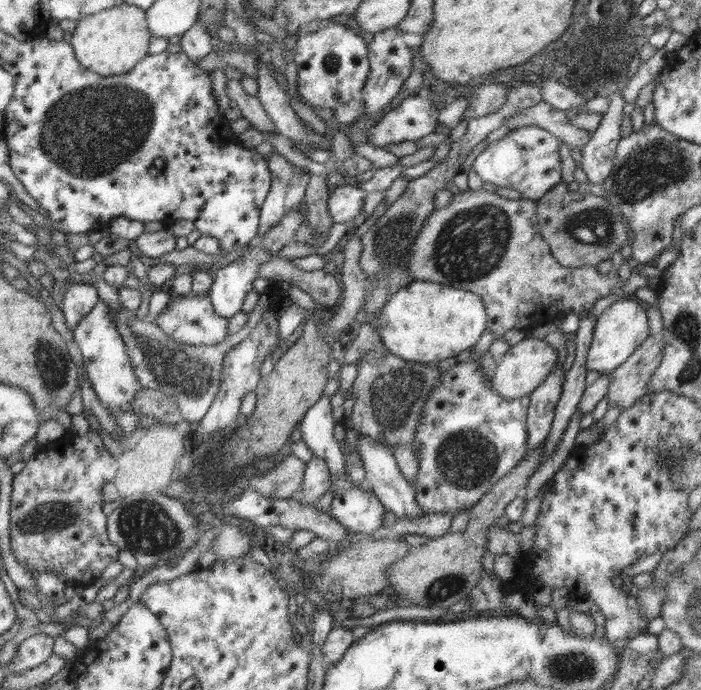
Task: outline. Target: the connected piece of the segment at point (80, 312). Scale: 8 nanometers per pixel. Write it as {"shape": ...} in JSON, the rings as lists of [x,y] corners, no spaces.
{"shape":[[[78,283],[67,286],[59,308],[63,312],[62,317],[66,320],[68,328],[74,330],[75,326],[96,306],[99,300],[96,285]]]}

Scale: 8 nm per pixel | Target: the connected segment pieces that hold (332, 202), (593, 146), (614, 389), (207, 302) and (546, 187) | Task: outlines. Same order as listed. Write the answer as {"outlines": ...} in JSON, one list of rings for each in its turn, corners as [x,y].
{"outlines":[[[[340,184],[332,188],[327,200],[327,207],[333,222],[348,222],[356,218],[363,210],[364,198],[367,193],[358,184]]],[[[620,94],[608,95],[610,104],[601,121],[583,147],[581,169],[592,184],[603,184],[610,176],[613,160],[620,141],[623,122],[622,108],[626,100]]],[[[645,305],[648,317],[649,335],[648,338],[641,345],[634,350],[628,357],[624,364],[620,365],[616,370],[610,373],[611,385],[607,392],[608,406],[616,404],[619,406],[620,413],[632,404],[639,401],[644,395],[650,395],[652,392],[647,390],[648,383],[650,382],[652,374],[663,359],[664,348],[664,327],[661,312],[658,307],[652,305]]],[[[191,294],[172,301],[156,317],[155,322],[172,340],[190,346],[215,345],[227,339],[228,318],[216,314],[208,294]]],[[[520,126],[498,142],[477,150],[470,159],[483,182],[514,188],[521,196],[537,201],[562,180],[558,140],[538,126]]]]}

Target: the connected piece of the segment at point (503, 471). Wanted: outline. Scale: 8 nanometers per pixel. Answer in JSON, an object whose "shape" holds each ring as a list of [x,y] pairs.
{"shape":[[[477,360],[456,363],[441,374],[439,385],[424,403],[423,413],[415,434],[415,455],[419,459],[418,478],[411,484],[416,503],[426,513],[456,513],[472,509],[492,486],[504,479],[527,454],[527,410],[529,395],[516,402],[504,400],[487,381]]]}

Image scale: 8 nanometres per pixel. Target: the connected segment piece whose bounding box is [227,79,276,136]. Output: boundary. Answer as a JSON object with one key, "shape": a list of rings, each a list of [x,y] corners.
{"shape":[[[228,79],[227,96],[236,102],[235,113],[244,117],[250,127],[259,131],[264,136],[266,133],[275,133],[276,128],[272,126],[270,117],[267,116],[257,95],[249,95],[241,85],[240,81]]]}

